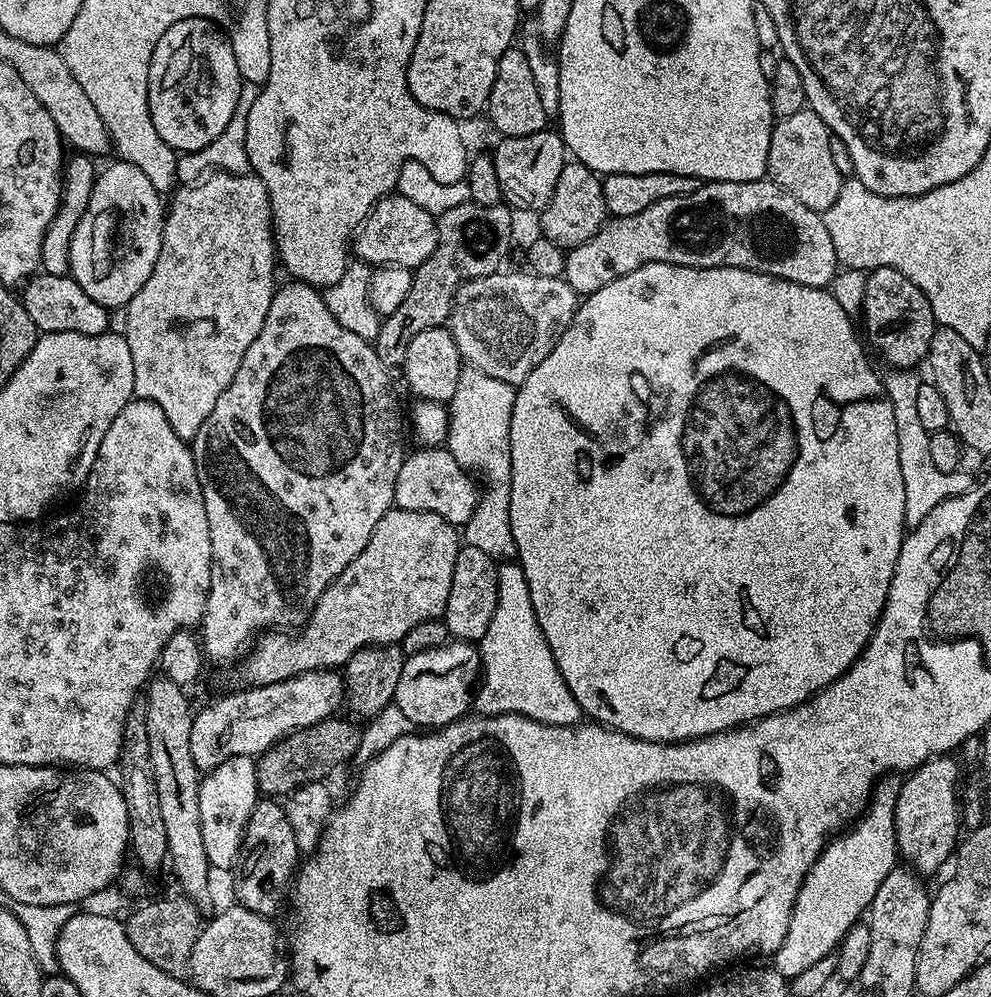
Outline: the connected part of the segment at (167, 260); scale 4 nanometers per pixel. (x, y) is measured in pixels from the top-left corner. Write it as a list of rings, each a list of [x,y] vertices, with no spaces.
[[[213,172],[212,175],[191,186],[177,187],[172,198],[172,205],[169,203],[166,208],[161,250],[157,261],[154,262],[154,270],[150,278],[146,278],[142,290],[138,290],[138,294],[134,294],[134,298],[126,305],[126,313],[128,312],[126,339],[130,346],[130,358],[134,358],[135,395],[139,399],[157,404],[166,414],[170,426],[174,426],[178,438],[191,442],[198,434],[198,430],[202,430],[202,422],[206,422],[206,418],[214,410],[214,405],[218,403],[218,398],[222,398],[222,390],[226,390],[226,386],[234,382],[234,374],[238,374],[238,366],[242,366],[242,358],[246,350],[250,350],[250,342],[258,338],[258,330],[262,330],[262,322],[266,322],[266,310],[270,310],[274,291],[272,279],[276,276],[276,268],[278,272],[278,257],[272,234],[270,198],[266,194],[266,186],[262,186],[262,182],[255,174],[235,176],[229,172]]]

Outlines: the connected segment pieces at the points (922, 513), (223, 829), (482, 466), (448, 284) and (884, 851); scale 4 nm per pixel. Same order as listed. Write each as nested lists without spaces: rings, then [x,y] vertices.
[[[892,370],[889,376],[883,377],[884,391],[890,398],[890,406],[894,406],[894,426],[898,426],[898,463],[902,465],[902,486],[906,486],[906,514],[904,523],[909,529],[916,528],[934,506],[946,502],[963,492],[969,492],[974,480],[965,474],[949,474],[938,470],[930,458],[930,434],[922,427],[918,418],[918,386],[921,377],[912,370]]]
[[[235,756],[226,758],[200,781],[198,790],[198,810],[202,814],[202,842],[206,849],[206,858],[213,869],[228,868],[237,863],[244,846],[244,833],[248,831],[250,814],[254,810],[258,797],[261,795],[260,787],[256,781],[256,760],[251,756]]]
[[[464,366],[458,374],[458,390],[454,390],[454,398],[446,405],[447,450],[454,454],[454,462],[475,474],[482,485],[474,514],[462,525],[462,540],[464,544],[478,546],[478,550],[490,554],[497,562],[516,560],[514,533],[510,531],[510,414],[514,414],[515,397],[516,388],[502,382],[502,378],[490,378],[490,374],[482,374],[482,370]]]
[[[471,202],[462,206],[454,206],[454,210],[446,210],[441,216],[436,217],[436,233],[438,242],[434,254],[426,258],[412,273],[410,282],[410,294],[406,294],[405,300],[398,305],[394,314],[383,317],[380,322],[380,329],[374,341],[374,347],[378,354],[378,362],[389,370],[399,369],[406,358],[406,350],[410,342],[422,330],[438,328],[448,323],[448,315],[452,312],[452,303],[456,297],[456,291],[468,280],[489,276],[491,272],[501,271],[504,259],[512,248],[512,215],[513,209],[501,202],[494,206],[482,206]]]
[[[895,775],[883,777],[872,789],[867,808],[855,821],[856,828],[850,829],[845,836],[837,835],[829,839],[820,857],[806,874],[804,885],[798,890],[792,907],[786,938],[774,954],[774,967],[785,978],[801,974],[814,962],[835,953],[841,938],[871,906],[874,894],[878,894],[878,886],[886,882],[886,874],[897,867],[894,806],[900,786],[901,781]]]

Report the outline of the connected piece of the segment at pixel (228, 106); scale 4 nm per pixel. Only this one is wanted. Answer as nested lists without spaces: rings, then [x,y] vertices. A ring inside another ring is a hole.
[[[202,16],[182,18],[182,22],[174,22],[162,38],[158,38],[158,46],[154,46],[154,54],[150,62],[148,75],[148,101],[150,102],[150,118],[154,122],[154,130],[162,139],[176,149],[177,153],[202,150],[202,146],[210,146],[222,130],[234,118],[234,110],[238,106],[240,85],[238,62],[231,43],[215,28],[211,19]]]

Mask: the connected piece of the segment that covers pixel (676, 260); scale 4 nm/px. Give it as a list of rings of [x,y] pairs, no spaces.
[[[768,178],[750,182],[704,182],[694,194],[662,198],[662,202],[646,206],[642,214],[613,216],[602,225],[598,234],[594,234],[594,238],[590,238],[590,242],[582,242],[582,246],[567,249],[562,279],[581,297],[586,297],[647,264],[677,264],[691,268],[741,268],[815,288],[828,288],[838,271],[834,244],[830,242],[823,215],[802,206],[798,198],[794,198]]]

